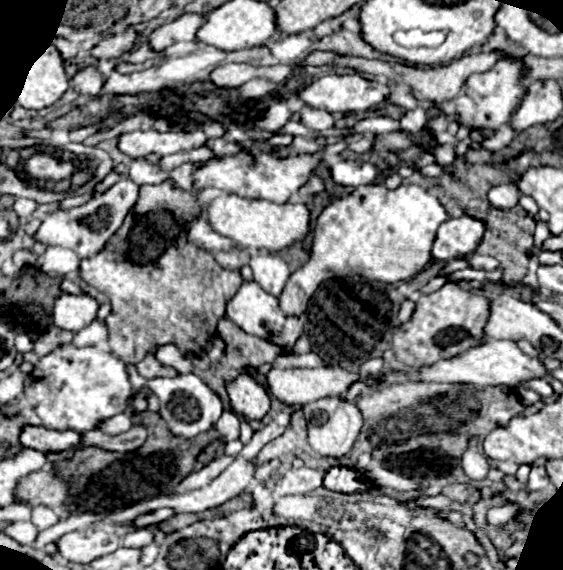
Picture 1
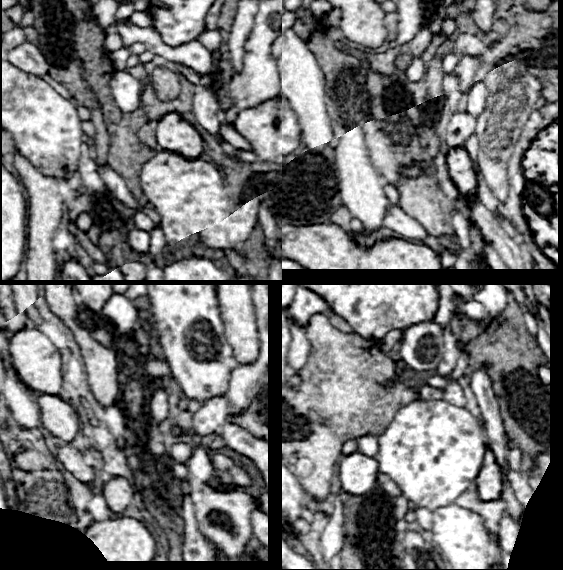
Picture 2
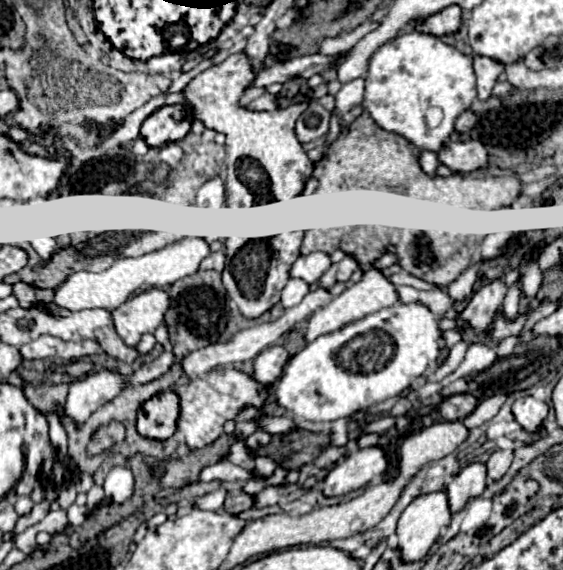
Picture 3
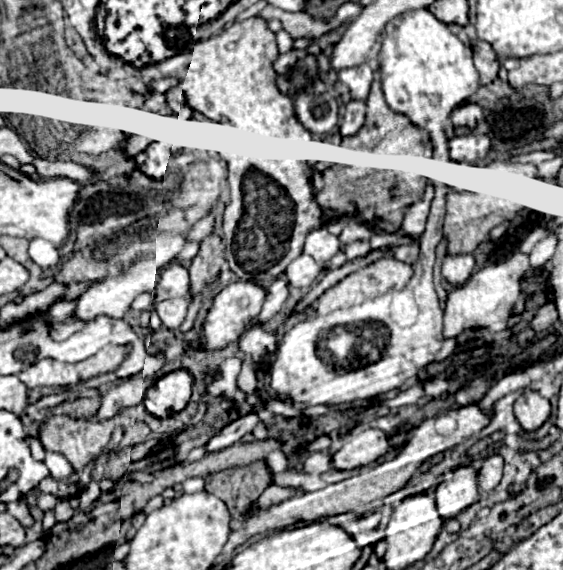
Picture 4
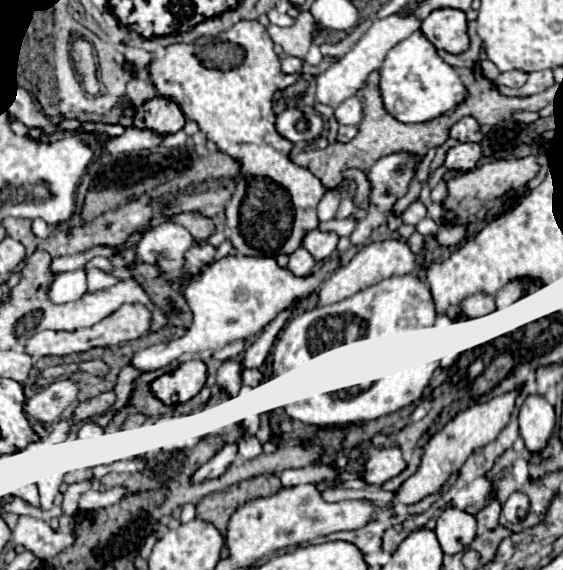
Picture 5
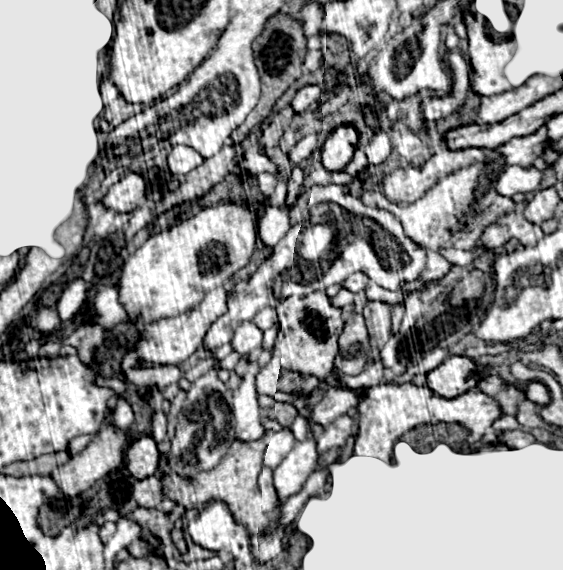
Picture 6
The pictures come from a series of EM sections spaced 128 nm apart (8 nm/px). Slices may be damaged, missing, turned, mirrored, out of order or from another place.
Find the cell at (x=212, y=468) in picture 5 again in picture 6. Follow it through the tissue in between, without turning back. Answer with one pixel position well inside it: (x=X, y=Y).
(x=308, y=94)

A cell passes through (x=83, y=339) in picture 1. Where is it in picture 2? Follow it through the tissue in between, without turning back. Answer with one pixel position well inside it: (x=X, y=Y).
(x=368, y=445)

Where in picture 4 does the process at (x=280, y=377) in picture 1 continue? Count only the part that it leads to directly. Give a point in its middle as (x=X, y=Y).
(x=112, y=297)

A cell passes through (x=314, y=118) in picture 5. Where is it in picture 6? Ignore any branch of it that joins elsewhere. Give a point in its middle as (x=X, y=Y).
(x=337, y=401)

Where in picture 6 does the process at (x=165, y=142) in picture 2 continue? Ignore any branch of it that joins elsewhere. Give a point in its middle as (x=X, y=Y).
(x=337, y=150)

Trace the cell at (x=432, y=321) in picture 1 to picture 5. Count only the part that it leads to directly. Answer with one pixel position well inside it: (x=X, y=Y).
(x=203, y=254)

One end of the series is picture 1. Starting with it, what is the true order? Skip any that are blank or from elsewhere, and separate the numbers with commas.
1, 2, 3, 4, 5, 6

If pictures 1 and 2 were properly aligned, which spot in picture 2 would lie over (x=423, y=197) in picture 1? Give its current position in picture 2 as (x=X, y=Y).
(x=145, y=170)

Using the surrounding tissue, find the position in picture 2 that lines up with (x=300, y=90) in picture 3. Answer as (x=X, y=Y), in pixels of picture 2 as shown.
(x=462, y=339)

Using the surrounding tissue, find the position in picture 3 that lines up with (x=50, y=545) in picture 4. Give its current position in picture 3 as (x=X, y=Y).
(x=49, y=546)

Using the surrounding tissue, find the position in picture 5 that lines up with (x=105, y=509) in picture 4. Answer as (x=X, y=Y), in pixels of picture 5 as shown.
(x=118, y=499)

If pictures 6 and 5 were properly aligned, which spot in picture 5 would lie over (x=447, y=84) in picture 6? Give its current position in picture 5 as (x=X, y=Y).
(x=54, y=397)

